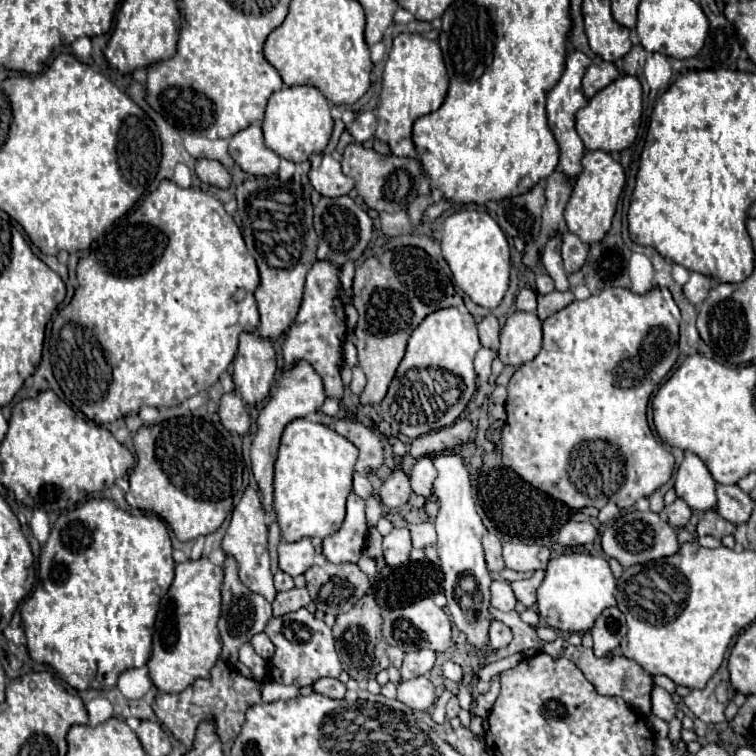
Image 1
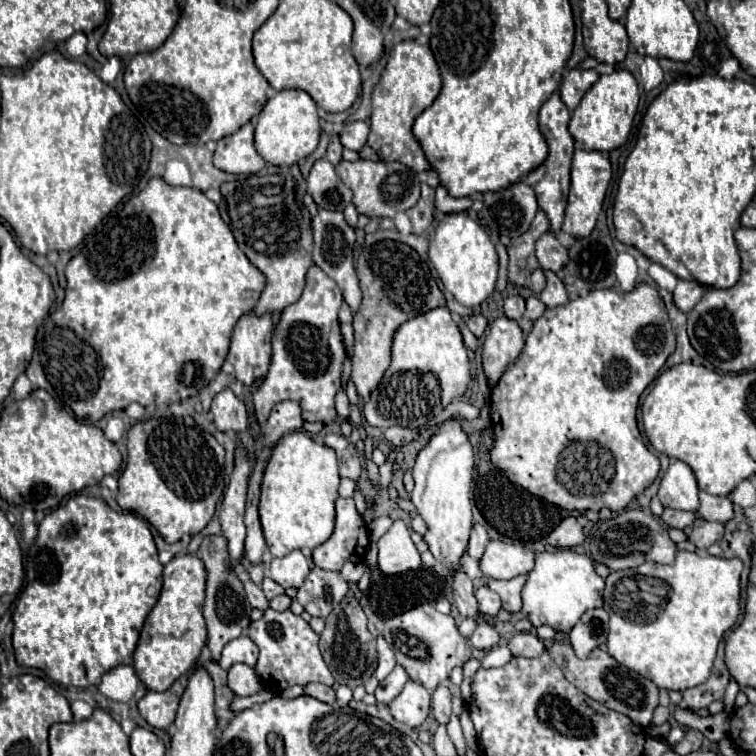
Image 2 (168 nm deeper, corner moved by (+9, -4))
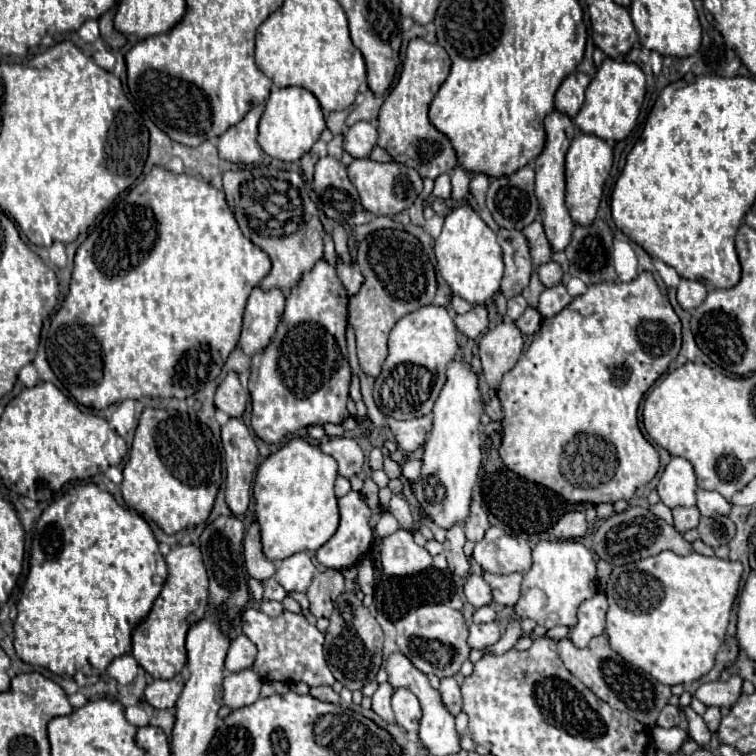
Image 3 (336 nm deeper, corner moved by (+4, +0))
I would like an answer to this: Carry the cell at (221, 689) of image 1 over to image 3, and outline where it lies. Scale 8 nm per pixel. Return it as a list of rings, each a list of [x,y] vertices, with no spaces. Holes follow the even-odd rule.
[[[176,675],[170,681],[152,681],[146,687],[146,701],[154,707],[154,709],[172,709],[180,697],[184,689],[184,679],[182,675]]]

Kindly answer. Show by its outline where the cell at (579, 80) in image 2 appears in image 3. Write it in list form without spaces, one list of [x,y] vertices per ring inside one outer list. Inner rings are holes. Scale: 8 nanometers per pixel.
[[[570,73],[562,85],[558,87],[558,93],[556,93],[556,109],[574,117],[580,107],[582,107],[582,101],[584,101],[584,91],[590,83],[590,77],[586,73]]]

